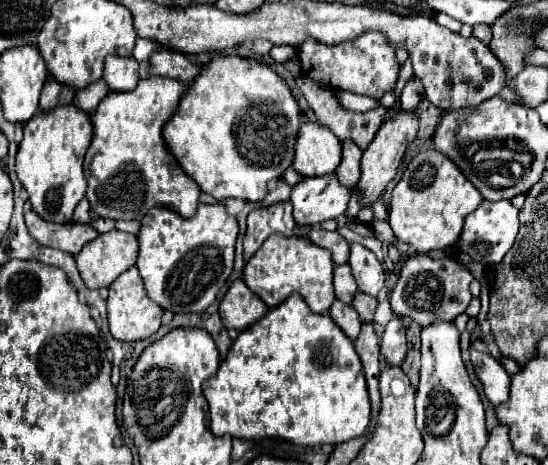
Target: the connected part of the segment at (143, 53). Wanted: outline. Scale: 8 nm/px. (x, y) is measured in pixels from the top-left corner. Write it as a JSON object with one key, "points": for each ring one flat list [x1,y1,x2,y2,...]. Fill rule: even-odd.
{"points":[[138,38,133,49,133,57,142,62,147,60,151,53,162,48,162,45,154,40]]}

